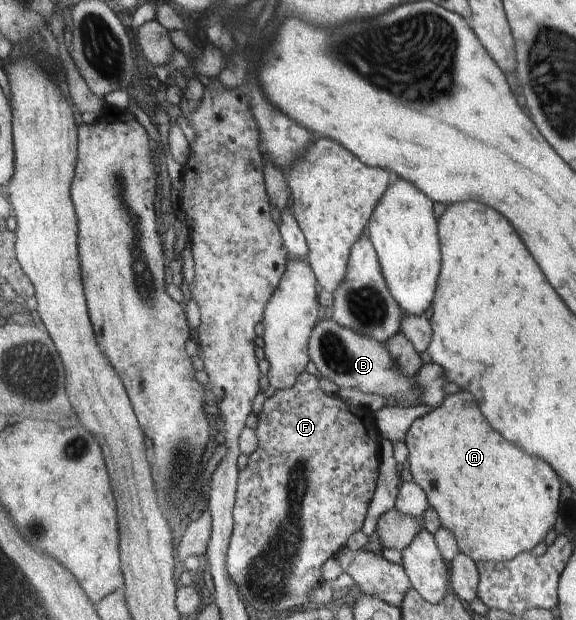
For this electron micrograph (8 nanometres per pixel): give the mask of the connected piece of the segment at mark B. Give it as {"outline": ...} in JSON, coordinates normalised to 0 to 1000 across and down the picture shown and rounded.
{"outline":[[[578,513],[557,518],[538,542],[538,574],[556,603],[580,616],[587,626],[616,626],[623,632],[655,635],[672,642],[668,656],[707,658],[726,652],[726,624],[717,608],[703,606],[674,573],[672,563],[651,547],[590,527]]]}

